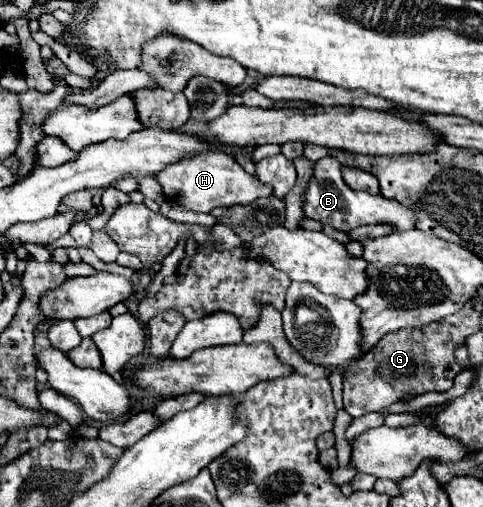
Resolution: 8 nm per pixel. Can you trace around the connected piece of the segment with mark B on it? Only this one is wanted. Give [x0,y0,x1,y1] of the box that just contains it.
[305,158,417,232]

